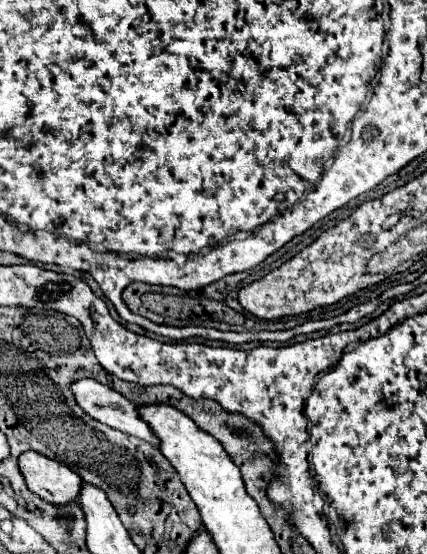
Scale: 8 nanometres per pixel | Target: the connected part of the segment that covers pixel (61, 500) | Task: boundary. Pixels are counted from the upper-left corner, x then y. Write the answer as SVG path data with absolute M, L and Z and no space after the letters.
M28 450L20 454L18 466L28 490L38 494L42 500L48 500L52 504L66 504L70 500L76 500L82 478L66 464Z

